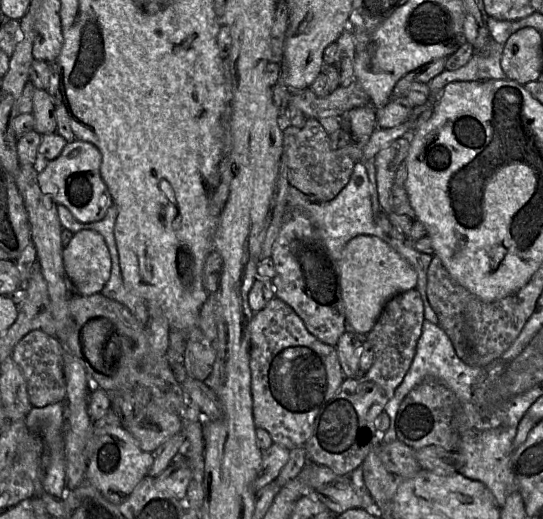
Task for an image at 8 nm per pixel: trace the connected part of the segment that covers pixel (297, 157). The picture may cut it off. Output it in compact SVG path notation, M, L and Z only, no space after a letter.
M308 117L303 127L288 126L283 130L283 153L285 153L285 173L289 185L307 196L314 196L317 202L334 199L348 184L356 162L346 151L346 147L332 149L330 135L317 119Z

